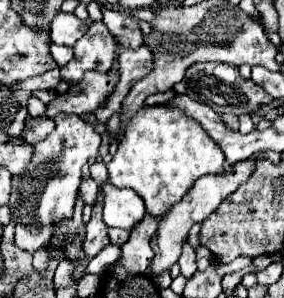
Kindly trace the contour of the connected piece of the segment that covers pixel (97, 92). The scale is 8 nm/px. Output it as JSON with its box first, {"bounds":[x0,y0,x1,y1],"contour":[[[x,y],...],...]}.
{"bounds":[42,69,118,119],"contour":[[[112,69],[110,75],[98,75],[98,73],[86,73],[86,79],[82,81],[80,91],[68,91],[54,101],[46,105],[46,113],[42,117],[54,119],[58,113],[90,113],[102,105],[102,99],[110,95],[110,87],[114,87],[114,79],[118,77],[118,71]]]}

